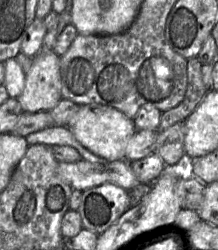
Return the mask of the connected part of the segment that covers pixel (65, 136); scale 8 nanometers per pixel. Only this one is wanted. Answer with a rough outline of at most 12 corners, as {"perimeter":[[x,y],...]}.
{"perimeter":[[53,125],[31,133],[28,145],[71,146],[82,160],[108,162],[77,141],[68,127]]}

